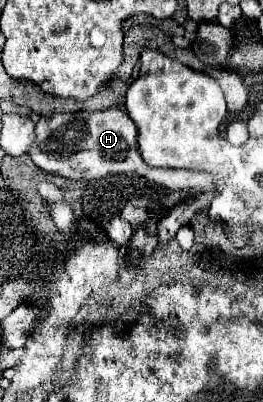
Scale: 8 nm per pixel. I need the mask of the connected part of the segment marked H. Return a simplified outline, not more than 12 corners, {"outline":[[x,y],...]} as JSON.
{"outline":[[121,108],[41,116],[29,156],[71,180],[133,172],[169,190],[209,174],[149,168]]}

